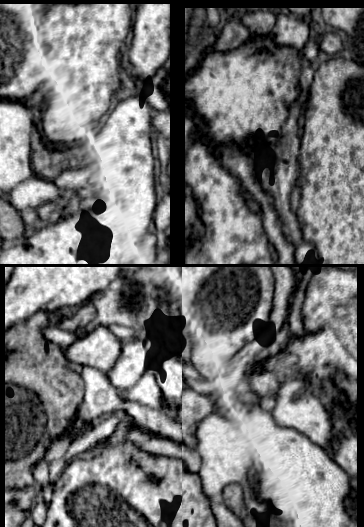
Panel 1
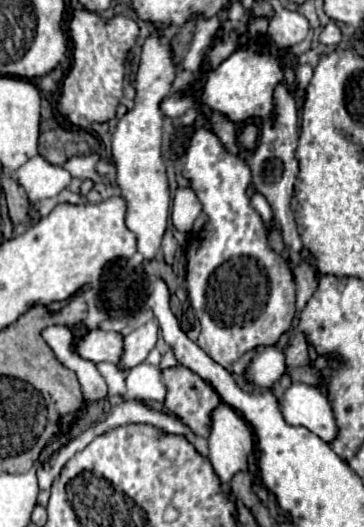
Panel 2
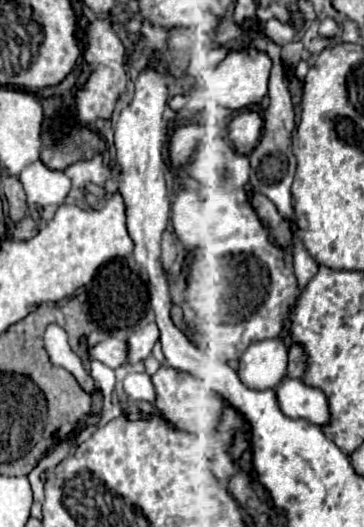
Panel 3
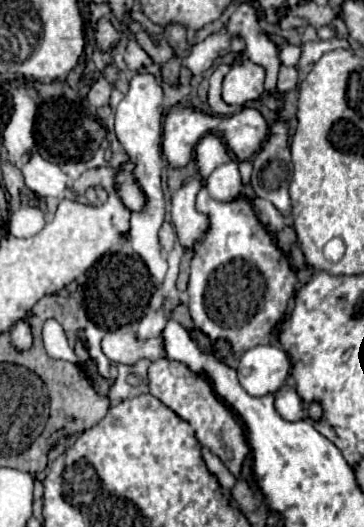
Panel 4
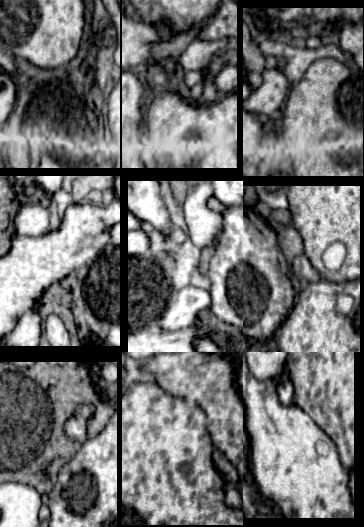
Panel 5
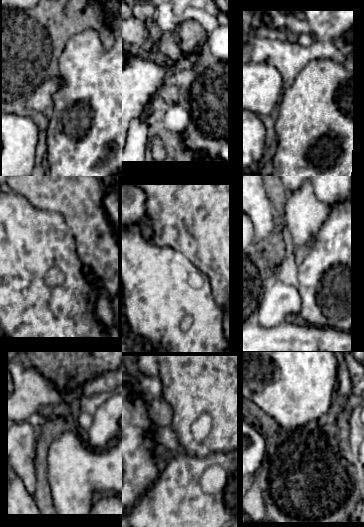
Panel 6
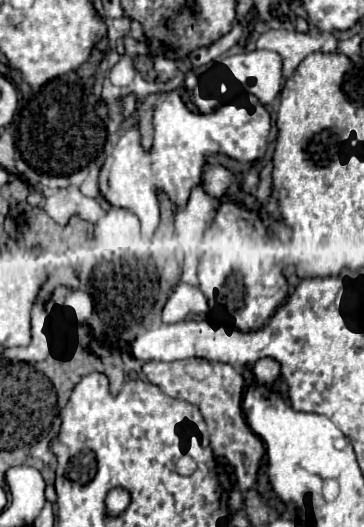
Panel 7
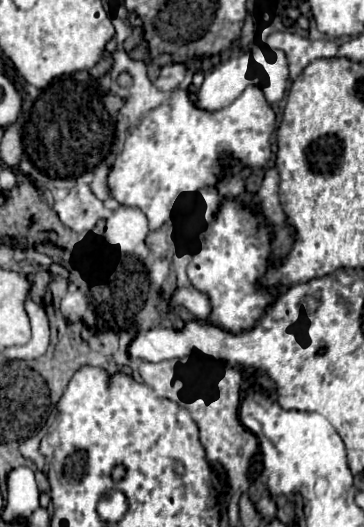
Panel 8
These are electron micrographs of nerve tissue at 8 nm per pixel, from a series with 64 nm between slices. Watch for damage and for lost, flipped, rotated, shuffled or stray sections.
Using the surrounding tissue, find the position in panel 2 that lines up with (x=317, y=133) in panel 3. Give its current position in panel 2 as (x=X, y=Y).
(x=315, y=139)

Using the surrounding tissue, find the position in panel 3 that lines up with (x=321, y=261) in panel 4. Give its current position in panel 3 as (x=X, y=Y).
(x=321, y=255)

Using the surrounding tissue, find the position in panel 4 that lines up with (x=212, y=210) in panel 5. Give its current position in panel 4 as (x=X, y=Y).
(x=202, y=210)

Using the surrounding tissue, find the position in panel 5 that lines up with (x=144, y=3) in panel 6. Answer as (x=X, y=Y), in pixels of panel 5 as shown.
(x=44, y=193)

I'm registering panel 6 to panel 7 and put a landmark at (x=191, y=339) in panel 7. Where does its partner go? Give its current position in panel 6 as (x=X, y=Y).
(x=292, y=338)

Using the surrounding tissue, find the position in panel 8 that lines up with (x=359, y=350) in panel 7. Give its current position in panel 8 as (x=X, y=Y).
(x=355, y=350)

